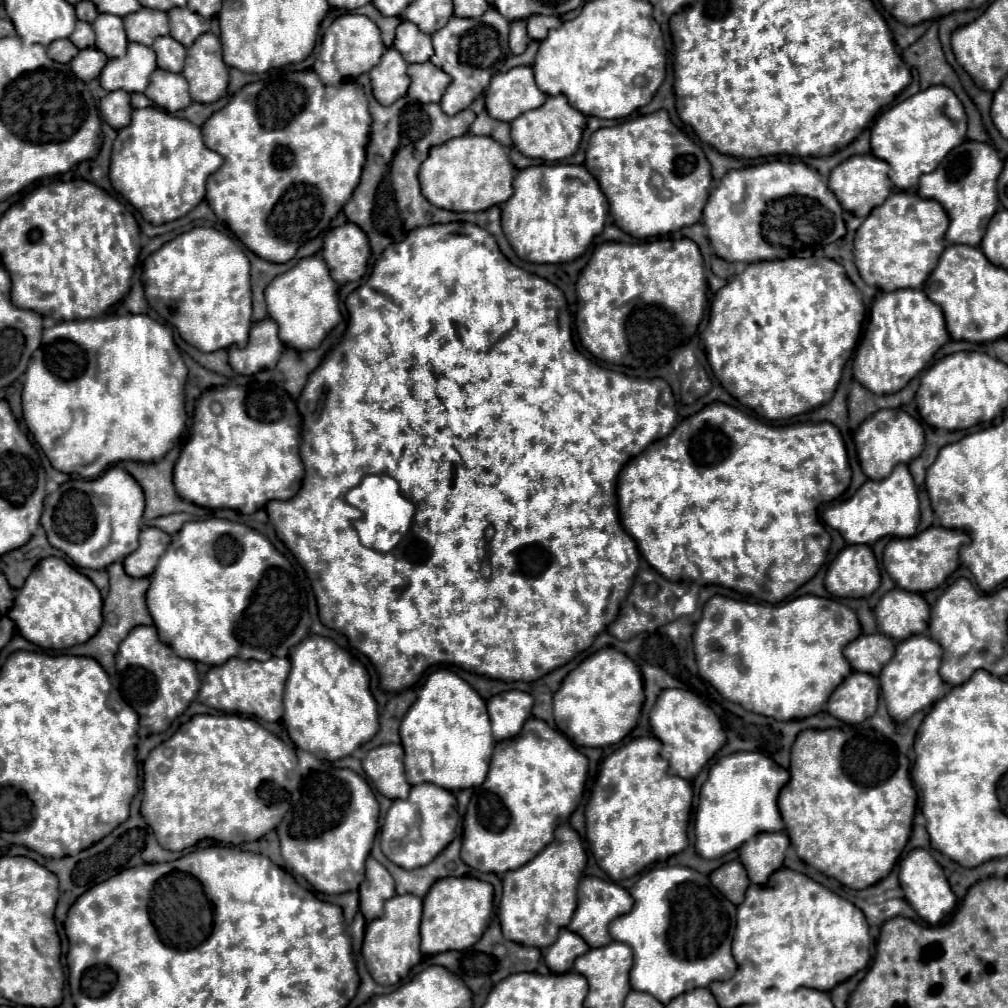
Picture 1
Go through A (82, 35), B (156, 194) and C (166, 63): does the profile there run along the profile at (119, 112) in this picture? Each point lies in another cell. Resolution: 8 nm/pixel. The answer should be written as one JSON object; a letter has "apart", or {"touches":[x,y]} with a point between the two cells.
{"A":"apart","B":{"touches":[130,120]},"C":"apart"}

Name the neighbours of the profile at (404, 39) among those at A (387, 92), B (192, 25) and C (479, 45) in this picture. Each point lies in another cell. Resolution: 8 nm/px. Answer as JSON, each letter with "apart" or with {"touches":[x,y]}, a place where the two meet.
{"A":{"touches":[401,54]},"B":"apart","C":{"touches":[432,47]}}

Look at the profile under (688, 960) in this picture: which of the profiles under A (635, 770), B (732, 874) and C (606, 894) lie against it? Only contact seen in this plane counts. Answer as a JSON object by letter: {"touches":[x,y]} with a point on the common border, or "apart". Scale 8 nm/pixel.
{"A":{"touches":[652,865]},"B":{"touches":[720,892]},"C":{"touches":[621,915]}}

